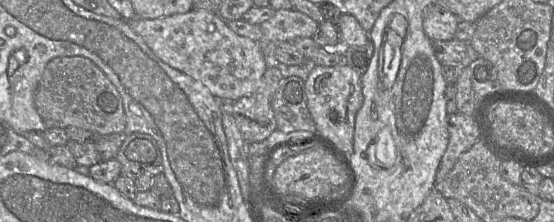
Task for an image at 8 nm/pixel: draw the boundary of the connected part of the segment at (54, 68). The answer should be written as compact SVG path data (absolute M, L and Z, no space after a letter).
M63 56L50 60L34 101L46 129L78 127L95 136L106 136L124 132L126 127L123 99L118 89L93 61L83 56Z

